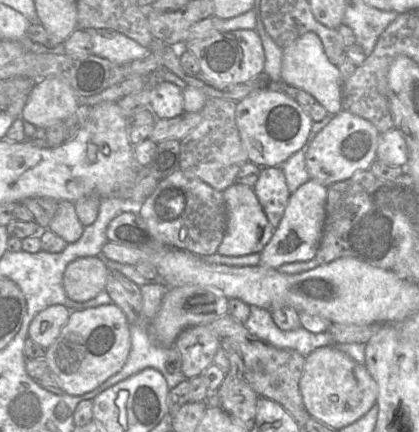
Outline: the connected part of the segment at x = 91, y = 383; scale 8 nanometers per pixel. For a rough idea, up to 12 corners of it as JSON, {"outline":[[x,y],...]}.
{"outline":[[114,303],[70,314],[44,360],[68,395],[124,365],[130,325]]}

